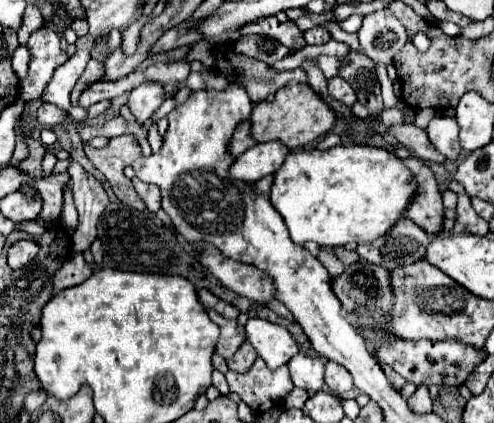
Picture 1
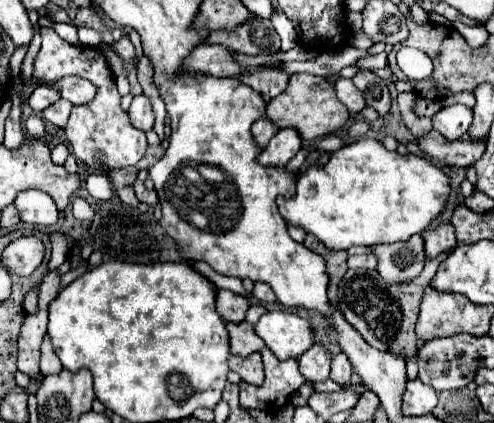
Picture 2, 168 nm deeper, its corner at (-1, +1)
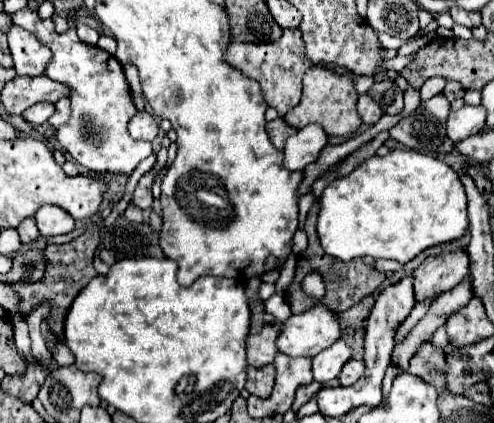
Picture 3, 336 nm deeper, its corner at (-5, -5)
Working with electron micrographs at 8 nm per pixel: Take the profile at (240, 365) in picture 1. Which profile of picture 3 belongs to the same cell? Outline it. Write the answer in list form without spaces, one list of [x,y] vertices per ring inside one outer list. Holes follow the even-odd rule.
[[[272,364],[264,368],[252,368],[248,366],[248,382],[246,390],[258,398],[268,398],[272,388],[274,388],[274,378],[276,378],[276,368]]]

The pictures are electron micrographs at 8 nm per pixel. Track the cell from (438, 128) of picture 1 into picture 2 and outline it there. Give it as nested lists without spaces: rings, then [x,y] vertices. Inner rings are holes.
[[[456,104],[450,108],[442,108],[436,116],[432,116],[432,126],[448,140],[460,140],[472,122],[472,110]]]

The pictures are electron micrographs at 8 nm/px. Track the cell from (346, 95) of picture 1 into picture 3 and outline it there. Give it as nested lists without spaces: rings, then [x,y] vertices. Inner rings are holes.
[[[362,94],[358,98],[358,114],[360,114],[360,118],[362,118],[364,124],[370,124],[372,126],[372,124],[376,124],[380,120],[382,108],[368,94]]]

